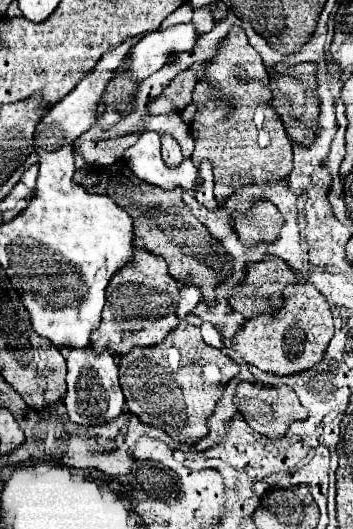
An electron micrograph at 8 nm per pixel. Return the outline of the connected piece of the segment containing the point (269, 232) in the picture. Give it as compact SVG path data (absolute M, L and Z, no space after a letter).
M259 198L253 202L251 208L245 212L233 212L233 226L239 238L245 246L251 246L255 242L273 242L279 234L279 228L283 224L283 218L279 210L265 198Z

